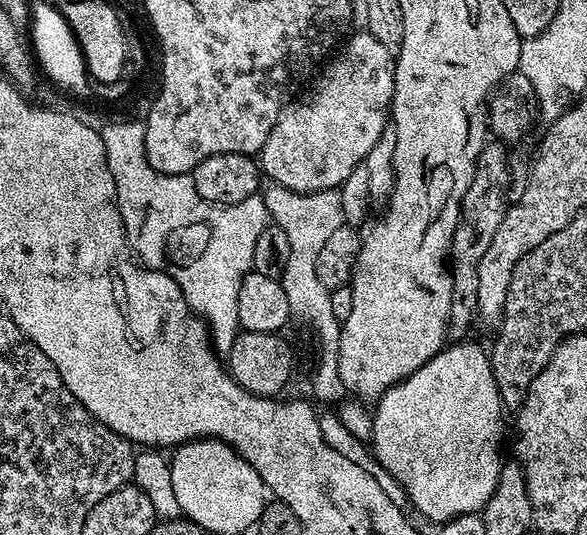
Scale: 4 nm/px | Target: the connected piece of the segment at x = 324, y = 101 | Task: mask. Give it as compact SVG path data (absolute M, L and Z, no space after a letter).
M355 32L346 38L345 44L338 50L339 57L332 56L318 74L319 86L311 101L303 101L300 105L288 104L277 119L273 131L269 131L269 139L265 139L257 154L257 164L262 176L266 180L268 177L268 182L298 193L338 190L353 169L366 162L369 151L373 151L373 143L381 139L381 131L389 123L395 90L395 57L385 51L385 46L378 39L373 39L371 33Z

